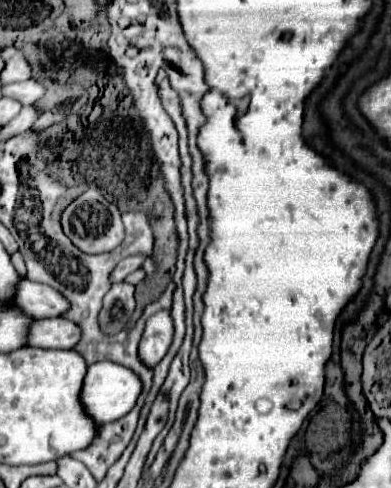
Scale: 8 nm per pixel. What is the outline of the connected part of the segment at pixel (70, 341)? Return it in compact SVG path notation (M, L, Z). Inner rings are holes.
M63 318L33 320L27 334L27 346L35 348L73 348L79 342L79 328Z

